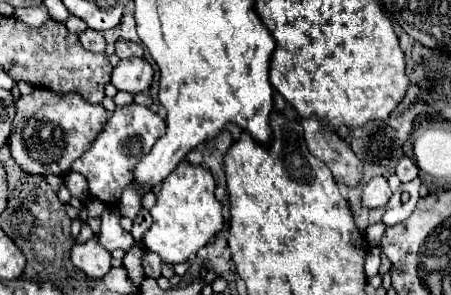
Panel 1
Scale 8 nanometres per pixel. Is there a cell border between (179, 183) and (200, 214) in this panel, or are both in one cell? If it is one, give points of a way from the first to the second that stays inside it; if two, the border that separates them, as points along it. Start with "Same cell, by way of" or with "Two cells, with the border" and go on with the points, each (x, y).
Same cell, by way of (185, 210)

